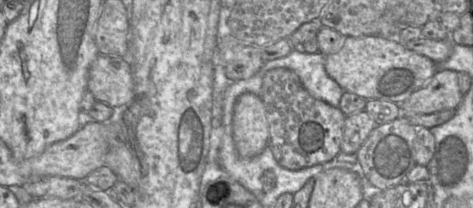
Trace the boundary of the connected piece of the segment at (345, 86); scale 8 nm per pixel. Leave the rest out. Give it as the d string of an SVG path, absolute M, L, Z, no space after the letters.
M382 35L347 36L339 52L326 55L325 69L345 92L366 100L382 99L395 103L406 100L436 73L433 60L407 49L395 38Z

